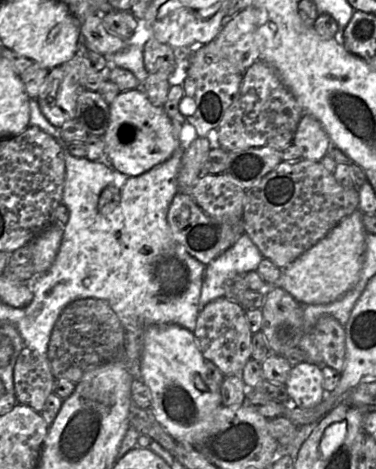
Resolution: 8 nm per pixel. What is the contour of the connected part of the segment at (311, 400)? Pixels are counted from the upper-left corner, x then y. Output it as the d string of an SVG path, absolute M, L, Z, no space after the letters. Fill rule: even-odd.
M302 362L289 373L285 382L291 404L301 408L313 408L322 402L326 393L323 388L323 373L321 366Z

